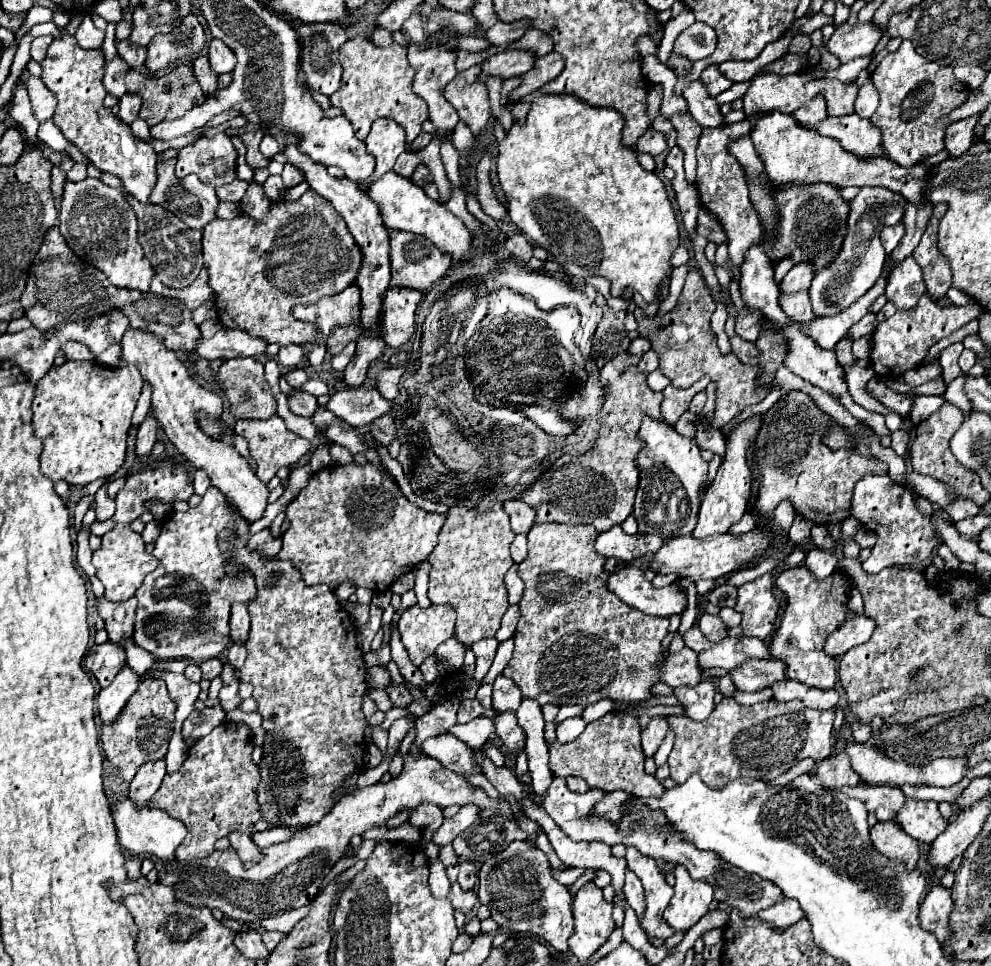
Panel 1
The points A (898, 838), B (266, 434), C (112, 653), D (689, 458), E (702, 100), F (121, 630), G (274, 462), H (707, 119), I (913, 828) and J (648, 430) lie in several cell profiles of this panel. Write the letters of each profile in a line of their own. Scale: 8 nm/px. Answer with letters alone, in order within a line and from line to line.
A
B G
C
D J
E H
F
I

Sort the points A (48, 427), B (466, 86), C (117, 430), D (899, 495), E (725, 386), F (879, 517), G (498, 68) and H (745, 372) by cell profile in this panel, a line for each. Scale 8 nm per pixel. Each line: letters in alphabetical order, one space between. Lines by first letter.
A C
B
D F
E H
G

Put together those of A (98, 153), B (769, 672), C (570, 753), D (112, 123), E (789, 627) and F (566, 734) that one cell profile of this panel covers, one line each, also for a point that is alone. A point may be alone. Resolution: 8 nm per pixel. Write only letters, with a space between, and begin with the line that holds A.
A D
B
C
E
F

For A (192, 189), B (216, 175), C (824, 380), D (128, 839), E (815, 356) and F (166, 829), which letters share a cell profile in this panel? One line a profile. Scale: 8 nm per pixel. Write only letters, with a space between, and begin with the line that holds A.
A
B
C E
D F

